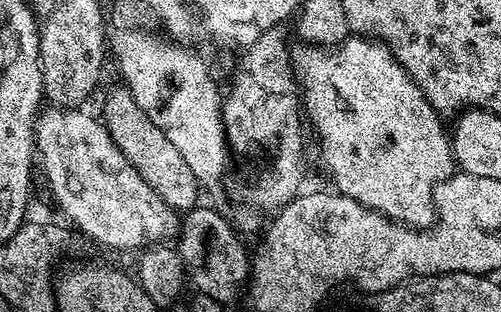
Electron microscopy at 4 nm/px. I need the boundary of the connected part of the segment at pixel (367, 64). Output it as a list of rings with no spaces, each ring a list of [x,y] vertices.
[[[348,38],[344,43],[331,50],[323,47],[297,46],[291,49],[292,72],[296,83],[299,85],[299,95],[302,97],[302,108],[307,119],[312,119],[312,128],[320,139],[320,160],[332,179],[331,187],[337,193],[356,199],[362,206],[372,208],[382,215],[401,225],[407,225],[411,229],[431,229],[435,218],[435,202],[432,200],[435,187],[451,176],[454,172],[454,161],[452,158],[452,145],[449,133],[444,132],[440,125],[441,117],[430,106],[430,102],[422,94],[422,90],[408,76],[407,70],[394,59],[389,48],[372,38]]]

